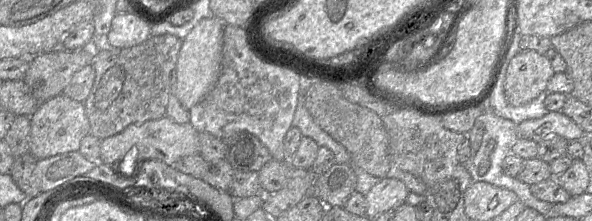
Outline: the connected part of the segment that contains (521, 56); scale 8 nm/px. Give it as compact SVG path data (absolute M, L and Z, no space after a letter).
M535 50L520 51L509 62L504 84L508 104L518 107L546 91L554 70L546 55Z

